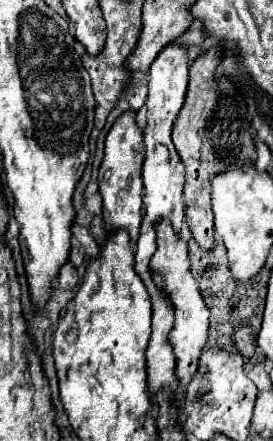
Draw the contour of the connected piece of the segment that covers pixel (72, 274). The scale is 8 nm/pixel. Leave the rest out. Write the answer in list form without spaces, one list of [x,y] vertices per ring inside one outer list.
[[[67,262],[67,264],[61,268],[57,282],[59,282],[59,288],[63,288],[63,290],[73,290],[73,288],[79,286],[79,274],[77,274],[77,270]]]

